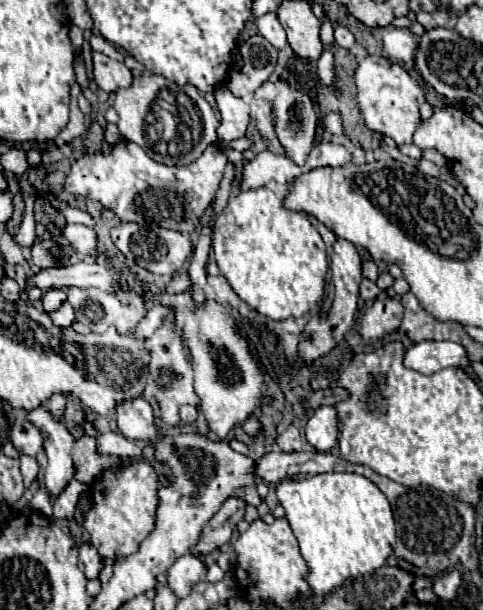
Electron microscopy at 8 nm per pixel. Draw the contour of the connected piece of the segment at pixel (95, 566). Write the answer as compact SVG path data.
M83 544L79 546L79 568L83 570L83 574L93 580L99 576L101 568L103 568L103 558L99 558L97 550L91 544Z

